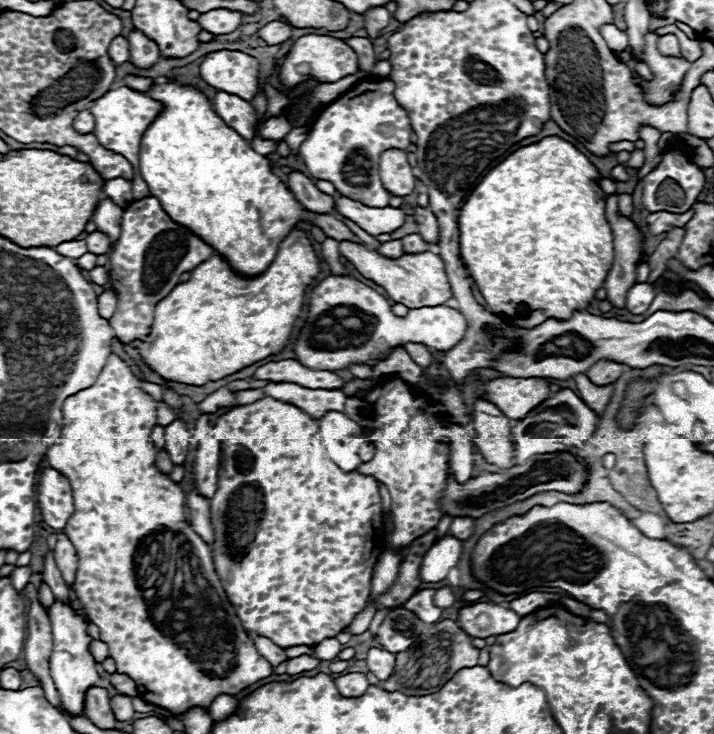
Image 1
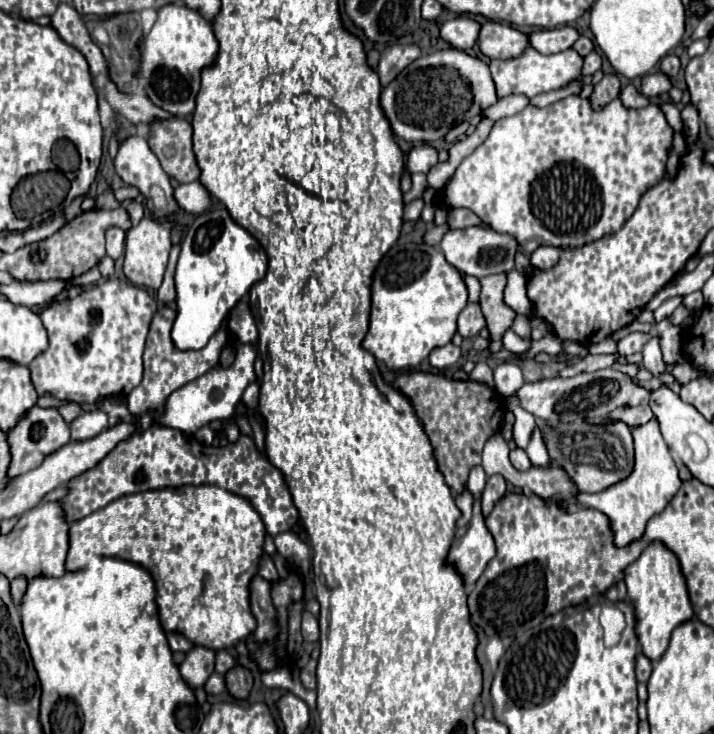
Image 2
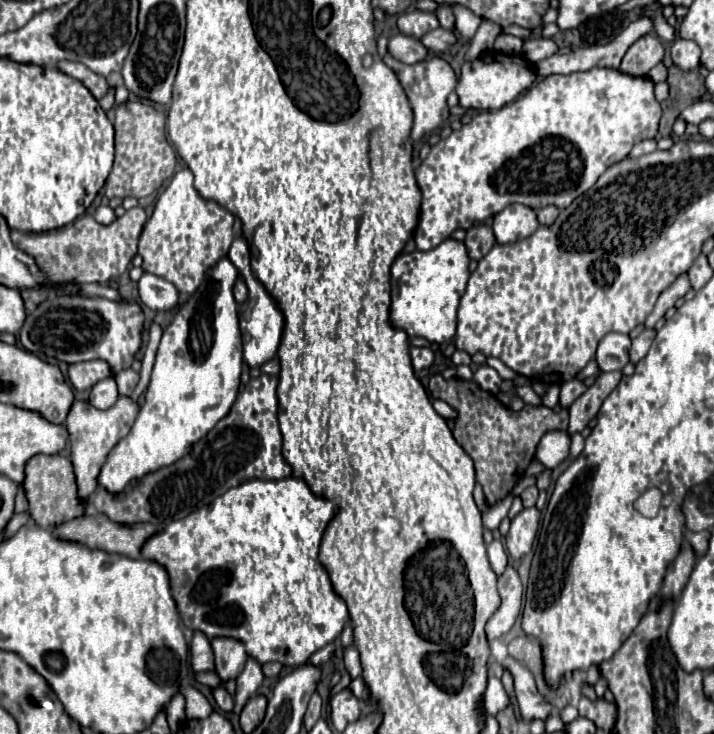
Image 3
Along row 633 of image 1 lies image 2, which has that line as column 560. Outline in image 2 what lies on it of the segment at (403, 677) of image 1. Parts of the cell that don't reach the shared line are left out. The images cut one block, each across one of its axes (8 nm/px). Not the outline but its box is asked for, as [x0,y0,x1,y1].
[544,422,634,492]

